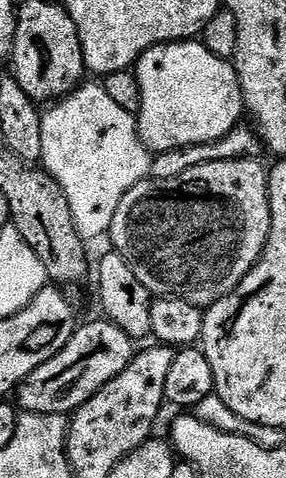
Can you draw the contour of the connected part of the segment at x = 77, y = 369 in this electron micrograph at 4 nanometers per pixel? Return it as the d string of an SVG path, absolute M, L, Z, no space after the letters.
M98 318L92 324L80 323L73 338L49 362L37 366L33 374L23 379L17 389L17 404L23 412L45 414L74 414L89 398L97 395L110 380L117 378L131 365L137 355L136 341L131 340L121 326L106 318Z

